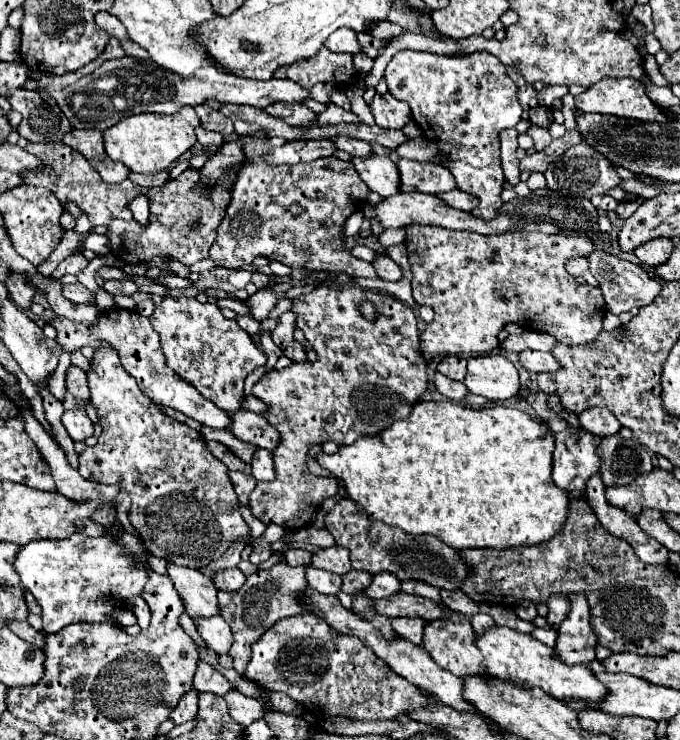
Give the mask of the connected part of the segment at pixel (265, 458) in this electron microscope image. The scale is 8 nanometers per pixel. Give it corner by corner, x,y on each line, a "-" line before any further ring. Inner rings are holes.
258,449
254,453
254,459
252,459
252,475
258,479
258,481
274,481
276,479
276,467
274,467
274,457
272,457
272,451
268,449

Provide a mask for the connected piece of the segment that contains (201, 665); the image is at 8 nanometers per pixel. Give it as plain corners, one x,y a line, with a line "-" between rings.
203,660
198,661
193,685
198,691
210,691
216,695
226,695
234,687
219,671

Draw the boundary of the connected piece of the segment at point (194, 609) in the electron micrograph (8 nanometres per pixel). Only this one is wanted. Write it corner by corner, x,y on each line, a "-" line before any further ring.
170,563
168,577
174,581
174,587
184,601
184,609
192,619
220,615
220,603
216,597
218,589
198,569
178,567

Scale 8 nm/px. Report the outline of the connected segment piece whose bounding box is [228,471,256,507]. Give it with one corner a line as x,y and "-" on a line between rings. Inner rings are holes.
228,471
230,475
230,481
234,485
234,491
238,495
238,501
248,507
248,497
252,493
252,489
256,487
256,479
252,475
246,475
246,473
240,473
240,471

